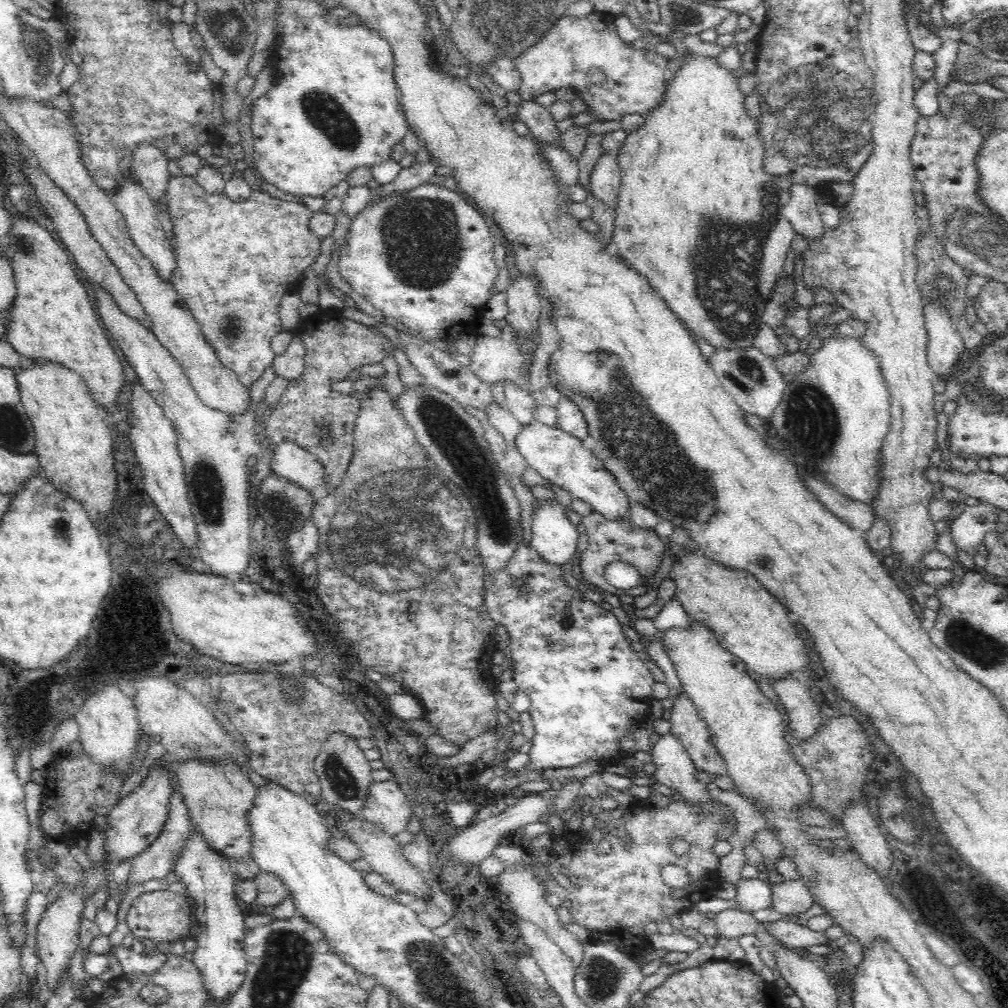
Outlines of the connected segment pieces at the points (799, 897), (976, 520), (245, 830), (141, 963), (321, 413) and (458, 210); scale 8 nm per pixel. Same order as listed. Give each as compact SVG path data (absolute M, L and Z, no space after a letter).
M798 880L770 884L770 889L771 908L780 914L798 916L806 912L813 904L813 896L810 895L806 884Z
M986 502L968 507L953 520L950 530L956 549L971 556L974 566L981 570L987 562L987 557L980 553L984 535L996 530L1001 522L992 512L994 508Z
M187 759L186 761L178 762L179 766L176 770L177 786L182 796L182 801L187 806L191 823L200 831L200 835L204 838L214 850L225 854L229 858L244 858L251 854L251 826L250 819L246 818L250 814L250 806L254 802L254 797L257 796L257 788L242 773L234 763L229 765L228 772L218 761L196 761L196 759Z
M112 945L109 948L108 954L114 955L117 958L123 968L123 972L126 974L148 973L150 970L160 968L160 964L164 960L163 949L158 949L152 957L144 957L138 951L136 945Z
M321 309L304 322L298 321L290 334L300 334L305 356L302 374L288 382L286 392L278 398L265 420L265 436L272 446L282 441L292 441L306 449L321 462L325 472L326 488L342 484L353 450L353 430L362 398L350 397L338 390L338 382L346 382L360 366L382 366L394 358L394 342L378 330L342 317L341 312Z
M423 184L414 187L405 193L390 194L390 198L384 200L370 201L353 219L352 225L347 234L346 242L340 252L340 262L338 269L344 282L348 282L354 288L360 297L364 297L368 303L372 304L376 310L383 312L389 321L395 321L417 332L422 339L428 343L436 344L442 342L446 344L446 352L450 356L460 354L456 348L456 341L462 334L477 334L484 326L482 318L486 304L489 301L490 289L494 288L494 282L499 274L494 264L495 244L492 244L492 233L488 230L488 225L484 222L482 212L476 210L472 204L466 202L466 198L462 198L456 192L450 192L442 186L436 184Z

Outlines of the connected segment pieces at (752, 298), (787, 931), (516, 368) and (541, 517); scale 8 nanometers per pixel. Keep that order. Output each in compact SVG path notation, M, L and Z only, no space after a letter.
M686 45L682 46L682 50L678 50L678 58L674 58L674 70L665 72L666 77L666 94L663 96L663 101L651 112L642 115L642 122L638 122L638 126L641 126L638 130L630 130L630 134L626 133L623 146L617 150L617 161L619 168L621 169L621 186L617 198L617 208L615 209L615 229L613 230L612 247L615 252L619 253L622 259L626 259L626 262L630 264L632 269L636 270L642 277L646 277L652 289L658 293L666 305L677 314L678 318L688 326L688 329L698 336L698 339L702 339L713 346L714 349L747 349L754 347L754 341L756 340L760 328L763 325L762 312L764 306L770 301L771 293L773 292L775 282L777 282L777 275L783 270L783 266L786 266L786 250L790 248L792 240L794 240L796 231L792 226L792 223L785 217L782 209L788 204L788 198L790 198L790 184L792 180L788 177L782 177L782 175L774 176L770 173L764 173L762 171L762 154L764 154L764 145L758 137L758 126L762 126L762 121L759 118L754 118L754 114L750 114L750 110L746 110L746 90L742 90L742 74L735 73L734 70L730 70L730 66L726 66L726 62L722 62L722 58L718 58L718 54L702 54L702 50L686 50Z
M786 919L765 925L768 934L778 939L784 946L791 948L806 948L814 944L824 944L826 937L824 932L813 931L807 925L796 925Z
M506 326L502 330L500 338L485 338L480 336L477 340L472 353L472 364L470 370L487 384L496 384L496 382L514 382L518 388L526 390L530 394L530 384L528 384L528 364L526 358L532 358L532 352L538 348L538 340L516 340L512 330Z
M546 498L532 514L531 546L548 565L570 564L580 542L579 531L558 501Z

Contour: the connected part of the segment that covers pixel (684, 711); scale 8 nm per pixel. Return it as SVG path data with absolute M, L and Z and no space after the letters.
M681 684L680 692L669 697L672 699L669 732L678 737L692 763L710 775L727 775L726 761L714 753L708 742L707 726Z

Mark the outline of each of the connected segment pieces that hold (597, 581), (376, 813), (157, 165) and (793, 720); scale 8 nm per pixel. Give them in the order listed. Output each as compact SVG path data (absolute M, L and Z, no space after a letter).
M573 497L571 498L571 508L582 516L580 522L586 526L588 547L581 554L581 573L584 580L601 590L608 591L610 595L620 596L620 594L631 593L634 596L642 596L642 594L648 592L647 584L642 582L630 590L614 588L604 578L604 568L608 562L624 561L632 563L632 566L638 569L641 577L652 578L660 568L666 551L665 542L658 537L654 529L640 528L632 521L608 521L606 517L595 511L590 504Z
M394 777L384 782L374 781L360 811L360 817L392 837L407 828L413 814L411 802L399 785Z
M138 142L132 154L130 168L136 173L142 188L146 189L156 204L165 205L166 184L170 175L167 162L167 156L164 156L159 148L147 142Z
M794 677L770 682L774 692L786 707L794 738L799 743L810 739L814 730L822 724L823 715L818 705L810 698L806 687Z

